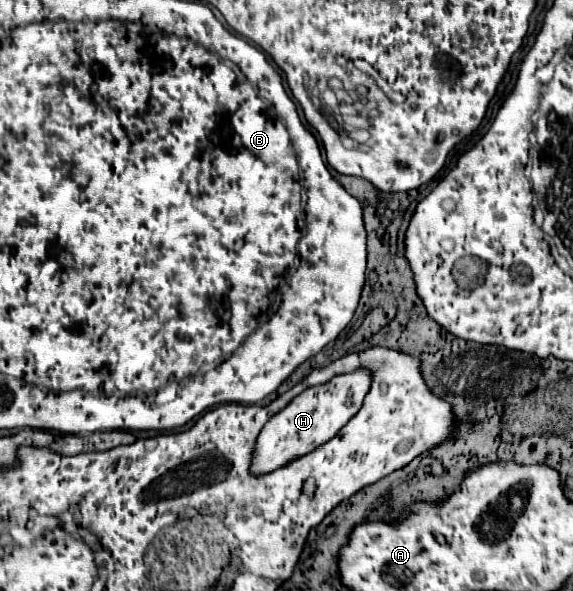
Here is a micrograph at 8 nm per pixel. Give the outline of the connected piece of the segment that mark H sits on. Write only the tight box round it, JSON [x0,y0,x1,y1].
[253,371,371,473]

